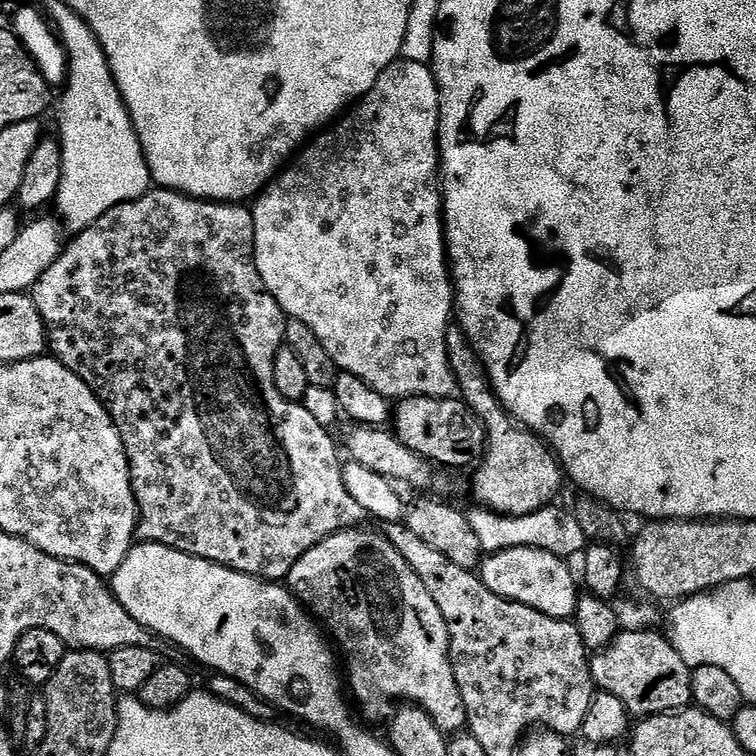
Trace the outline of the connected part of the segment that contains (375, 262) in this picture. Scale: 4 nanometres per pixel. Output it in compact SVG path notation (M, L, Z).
M401 58L386 66L378 82L374 82L374 86L355 107L347 114L341 115L327 130L321 131L295 157L294 163L285 167L272 183L255 197L252 217L256 265L266 290L270 290L270 294L278 302L288 320L306 322L306 326L314 330L318 342L326 346L326 354L334 358L340 372L349 372L362 378L366 386L378 390L378 394L388 397L392 402L402 401L407 396L451 397L457 391L456 379L446 350L446 334L454 320L454 281L450 275L450 261L446 255L442 215L440 91L436 85L436 75L432 73L429 65Z

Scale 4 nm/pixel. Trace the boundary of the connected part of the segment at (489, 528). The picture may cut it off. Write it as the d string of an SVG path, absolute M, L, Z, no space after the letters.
M479 506L474 510L467 511L467 518L470 526L473 527L474 534L478 537L479 546L483 553L492 555L504 549L534 548L546 550L547 553L556 557L573 559L572 556L581 555L587 547L588 539L582 526L578 525L575 513L572 513L557 506L549 506L534 514L522 516L502 516L488 508Z

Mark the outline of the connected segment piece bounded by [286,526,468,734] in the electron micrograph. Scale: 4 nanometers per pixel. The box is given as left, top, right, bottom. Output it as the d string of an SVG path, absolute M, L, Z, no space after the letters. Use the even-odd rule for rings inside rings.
M368 527L343 528L318 542L318 546L306 550L306 554L294 562L286 578L286 587L323 625L342 653L347 687L354 700L356 695L357 702L364 707L365 721L379 718L384 700L396 700L416 704L426 710L426 714L430 714L430 718L434 718L436 725L446 734L459 733L467 725L468 715L462 702L462 690L458 690L458 682L454 678L446 618L442 618L442 610L438 610L438 602L430 598L430 590L426 590L422 578L418 578L406 558L394 550L387 535Z

